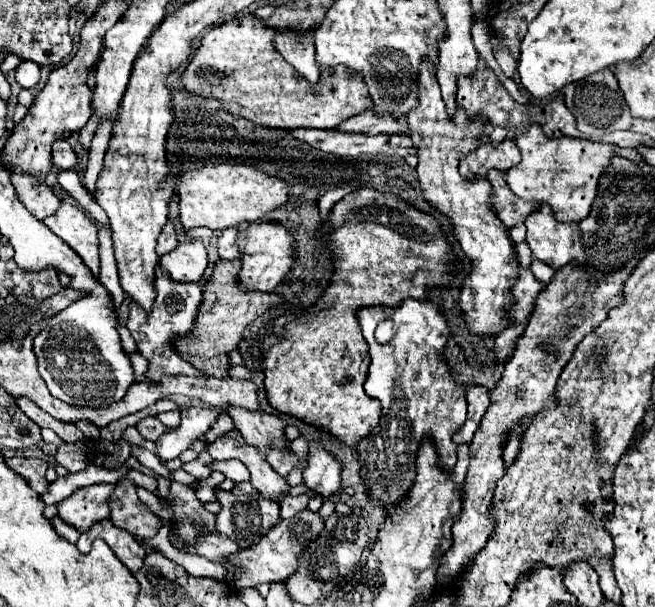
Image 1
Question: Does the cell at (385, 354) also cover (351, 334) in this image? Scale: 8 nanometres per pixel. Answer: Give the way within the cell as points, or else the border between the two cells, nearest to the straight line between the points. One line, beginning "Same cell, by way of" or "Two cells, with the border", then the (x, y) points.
Two cells, with the border (365, 388), (364, 384), (367, 381), (371, 356), (369, 355), (369, 344), (365, 341), (361, 326), (358, 324), (357, 313), (363, 307), (381, 306)

